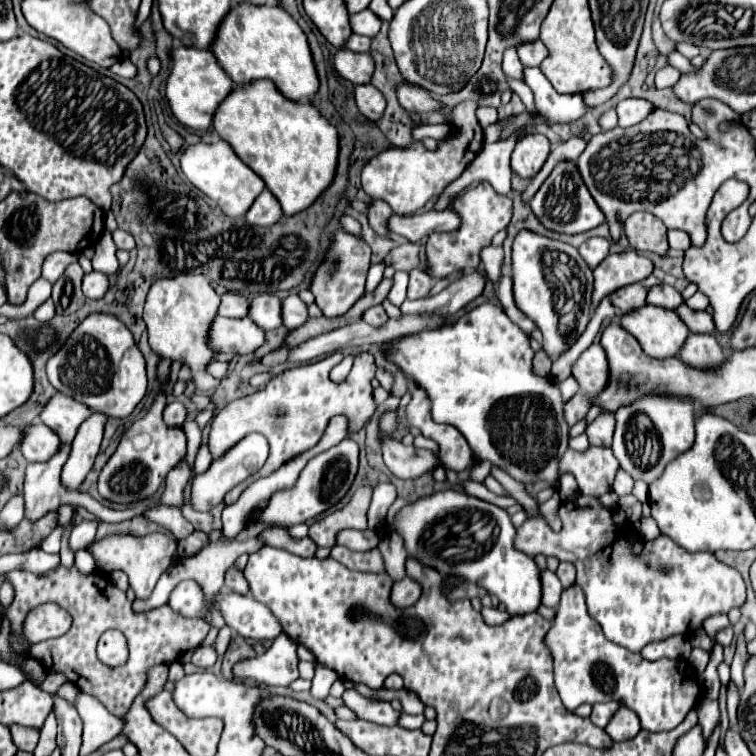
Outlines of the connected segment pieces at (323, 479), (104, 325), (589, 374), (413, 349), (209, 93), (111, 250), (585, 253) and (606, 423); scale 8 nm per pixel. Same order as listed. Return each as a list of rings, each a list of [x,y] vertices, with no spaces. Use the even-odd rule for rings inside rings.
[[[343,439],[339,445],[313,457],[305,465],[305,469],[299,473],[299,479],[295,481],[293,487],[277,491],[271,497],[269,507],[261,513],[259,521],[265,521],[277,527],[293,527],[297,523],[305,523],[309,519],[319,517],[321,513],[337,505],[347,495],[357,475],[357,467],[359,467],[359,447],[353,439]]]
[[[107,313],[87,315],[67,337],[63,347],[47,361],[47,379],[63,395],[103,411],[107,417],[129,417],[147,393],[145,359],[133,339],[133,333]],[[113,361],[113,367],[111,367]]]
[[[591,343],[575,361],[571,375],[587,397],[597,395],[597,391],[601,391],[603,383],[609,379],[609,365],[607,357],[603,357],[603,347],[599,343]]]
[[[483,303],[453,325],[407,335],[391,345],[379,343],[379,349],[425,391],[435,423],[453,425],[463,433],[475,459],[491,461],[521,483],[543,479],[555,485],[559,459],[569,443],[559,387],[551,377],[531,373],[529,337],[499,305]]]
[[[177,47],[171,49],[171,73],[165,85],[165,97],[171,107],[171,113],[179,123],[183,123],[189,129],[195,131],[207,131],[211,127],[211,119],[219,103],[229,95],[233,89],[231,79],[227,73],[215,63],[215,57],[209,53],[209,49],[197,49],[197,47]]]
[[[105,233],[99,243],[95,245],[95,255],[93,255],[93,269],[95,271],[101,271],[105,275],[113,275],[117,273],[119,269],[119,263],[117,263],[117,257],[115,257],[115,243],[111,239],[111,233]]]
[[[591,237],[591,239],[587,239],[587,241],[579,247],[579,253],[581,253],[581,257],[585,259],[585,263],[587,263],[591,269],[595,269],[595,267],[609,255],[609,249],[611,249],[611,245],[609,245],[607,239],[603,239],[603,237]]]
[[[601,413],[589,427],[587,427],[587,437],[591,445],[597,447],[611,447],[611,439],[613,439],[613,431],[615,431],[615,417]]]

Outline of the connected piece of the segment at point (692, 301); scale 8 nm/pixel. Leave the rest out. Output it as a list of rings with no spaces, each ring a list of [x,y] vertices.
[[[697,291],[692,297],[685,301],[685,305],[687,305],[689,309],[693,309],[693,311],[703,311],[703,309],[707,309],[707,297]]]

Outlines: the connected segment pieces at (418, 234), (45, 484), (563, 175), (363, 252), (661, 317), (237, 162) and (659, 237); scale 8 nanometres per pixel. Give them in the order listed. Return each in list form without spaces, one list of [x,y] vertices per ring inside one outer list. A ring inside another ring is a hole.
[[[447,209],[447,211],[427,211],[419,215],[391,215],[387,219],[387,229],[391,233],[403,235],[411,243],[417,243],[421,237],[431,235],[435,231],[453,231],[459,227],[459,217]]]
[[[61,443],[61,447],[57,449],[57,453],[55,453],[49,461],[45,461],[45,463],[29,463],[29,465],[27,465],[27,469],[25,469],[25,491],[23,491],[23,493],[25,493],[25,519],[41,519],[45,513],[55,511],[61,503],[69,503],[69,505],[73,505],[73,507],[79,507],[79,505],[81,505],[81,507],[85,507],[87,511],[95,513],[101,521],[107,521],[107,523],[121,523],[121,521],[125,521],[125,519],[135,517],[133,511],[129,511],[129,509],[125,509],[125,511],[115,511],[115,509],[109,509],[109,507],[97,503],[97,501],[95,501],[93,497],[89,497],[89,495],[83,495],[83,493],[77,493],[77,491],[67,489],[67,487],[61,483],[61,469],[63,469],[69,453],[71,453],[71,445]]]
[[[567,161],[559,163],[551,171],[551,175],[545,179],[545,183],[535,193],[535,197],[531,199],[529,205],[531,205],[533,215],[541,221],[541,225],[545,229],[557,231],[557,233],[579,235],[579,233],[585,233],[589,229],[599,227],[605,221],[603,211],[597,207],[597,203],[593,201],[591,193],[587,191],[587,187],[583,187],[579,171],[575,171],[575,165],[567,163]]]
[[[337,229],[309,285],[309,291],[315,295],[315,303],[325,317],[339,317],[347,313],[349,307],[365,293],[365,277],[367,277],[369,265],[371,265],[371,247],[365,243],[365,239],[351,235],[343,229]]]
[[[643,305],[621,315],[619,325],[639,341],[649,357],[655,359],[675,357],[689,333],[675,311],[655,305]]]
[[[227,141],[217,143],[195,143],[189,145],[181,155],[181,169],[185,177],[209,199],[213,199],[221,211],[229,217],[241,217],[247,213],[251,203],[263,191],[263,179],[253,173],[231,149]]]
[[[647,211],[629,215],[623,229],[629,245],[639,253],[653,251],[653,253],[665,255],[669,249],[667,227],[663,225],[663,221],[659,221],[655,215]]]

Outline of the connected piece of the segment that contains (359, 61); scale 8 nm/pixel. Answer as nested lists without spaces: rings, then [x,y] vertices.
[[[339,49],[335,53],[335,69],[343,79],[351,81],[353,85],[363,85],[371,79],[373,59],[369,53],[353,53],[347,49]]]

